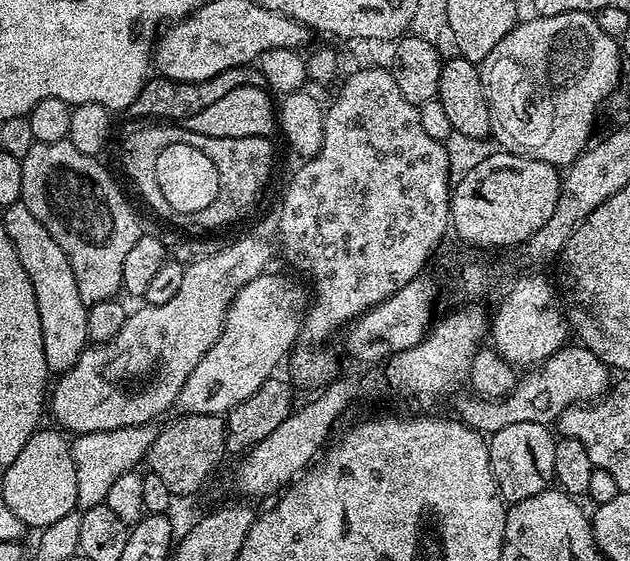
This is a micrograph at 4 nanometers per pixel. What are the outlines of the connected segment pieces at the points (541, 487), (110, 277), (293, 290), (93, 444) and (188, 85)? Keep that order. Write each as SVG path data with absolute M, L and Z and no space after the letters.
M514 422L514 426L502 426L502 430L491 433L488 440L490 470L494 470L500 495L509 505L549 491L555 474L554 450L557 437L548 432L551 431L538 422Z
M69 140L53 144L36 143L22 158L21 201L30 206L34 218L38 218L38 222L50 230L54 242L62 246L62 254L70 258L70 270L74 270L74 282L78 282L78 294L86 306L106 302L121 291L126 254L142 234L127 198L120 193L119 186L112 181L111 174L100 162L97 157L82 154L82 150L74 150Z
M265 274L246 282L232 299L224 319L218 342L206 350L206 354L190 370L190 378L180 391L178 408L181 413L226 414L238 402L246 402L262 382L277 375L280 363L296 347L300 330L310 303L309 293L296 280L288 276Z
M155 423L131 424L129 428L118 430L102 430L76 436L71 441L72 457L74 458L74 474L78 482L77 509L93 508L104 503L106 494L110 494L110 486L122 474L133 471L136 463L147 457L150 446L158 431Z
M245 66L231 68L214 74L214 78L206 78L202 82L178 82L159 74L153 75L138 90L138 98L130 102L127 115L141 116L144 122L182 122L190 118L190 114L198 114L207 110L214 102L219 102L230 90L238 90L238 86L254 86L255 88L268 88L266 78L261 74L259 67Z

